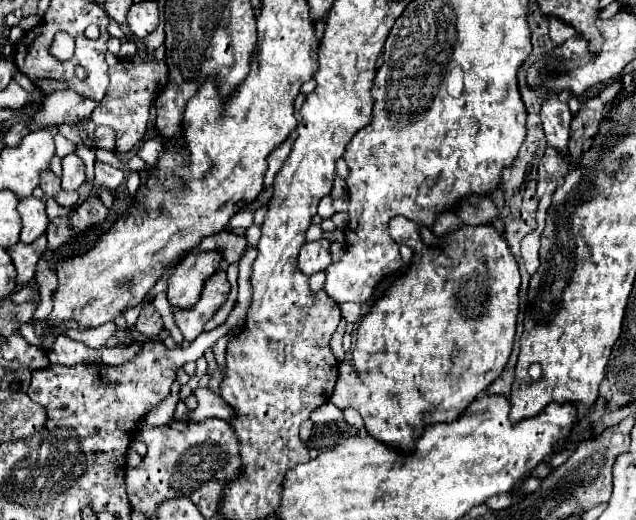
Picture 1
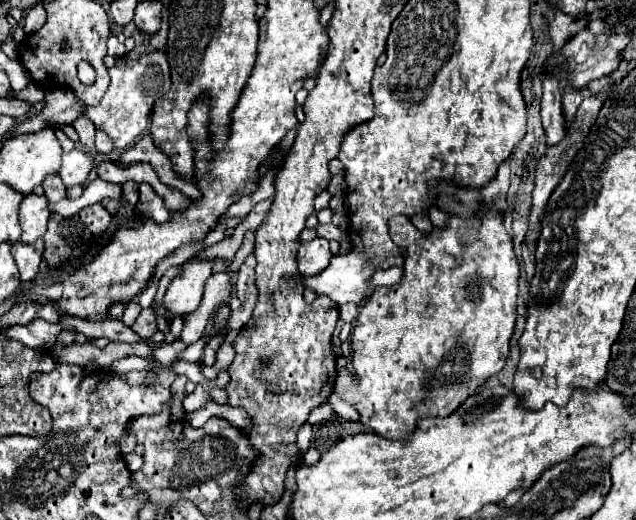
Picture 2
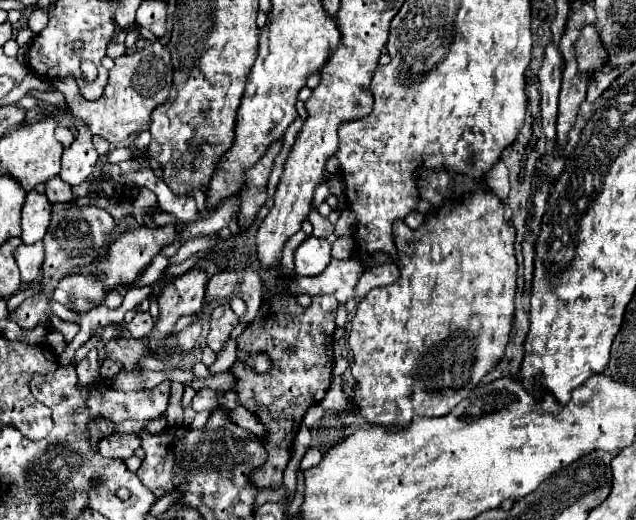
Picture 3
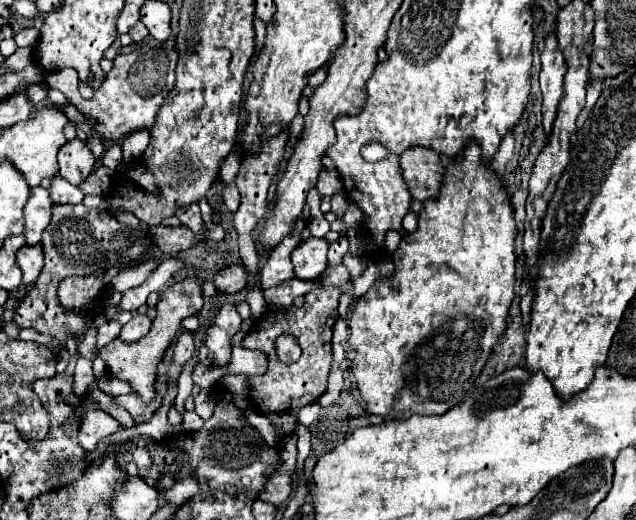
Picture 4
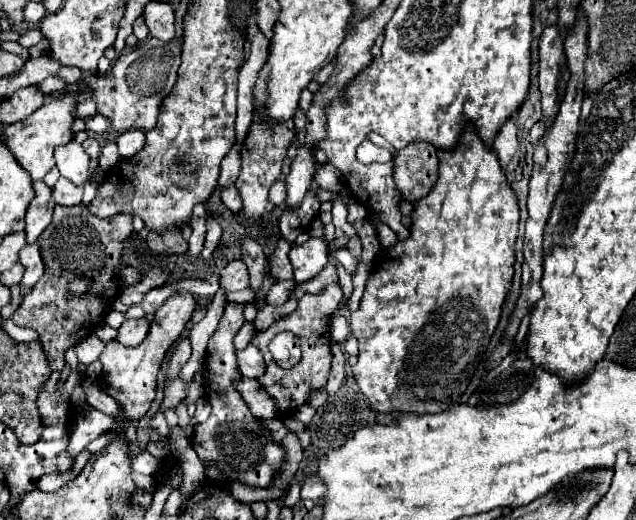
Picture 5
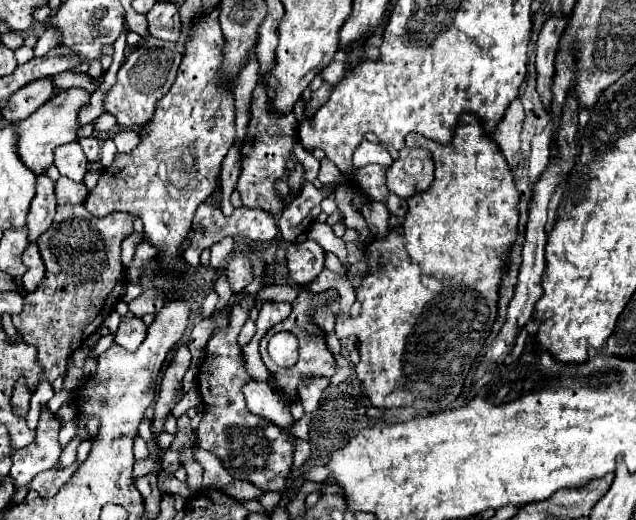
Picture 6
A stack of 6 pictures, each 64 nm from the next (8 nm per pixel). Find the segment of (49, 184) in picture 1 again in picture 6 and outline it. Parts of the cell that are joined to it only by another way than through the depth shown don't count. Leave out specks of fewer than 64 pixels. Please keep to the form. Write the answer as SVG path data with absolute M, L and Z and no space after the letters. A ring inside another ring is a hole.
M60 176L54 190L56 190L58 204L84 204L84 200L88 196L88 190L82 182L76 184L74 180L68 180L64 176Z

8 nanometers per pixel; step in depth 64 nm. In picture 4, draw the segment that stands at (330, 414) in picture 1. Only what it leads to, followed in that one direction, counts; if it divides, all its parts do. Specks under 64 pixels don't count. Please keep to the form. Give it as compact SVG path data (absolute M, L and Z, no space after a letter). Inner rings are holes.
M318 402L304 406L304 408L300 410L300 416L298 416L300 424L304 424L304 426L310 426L310 424L312 424L312 422L318 418L318 412L320 412L320 406L318 406Z

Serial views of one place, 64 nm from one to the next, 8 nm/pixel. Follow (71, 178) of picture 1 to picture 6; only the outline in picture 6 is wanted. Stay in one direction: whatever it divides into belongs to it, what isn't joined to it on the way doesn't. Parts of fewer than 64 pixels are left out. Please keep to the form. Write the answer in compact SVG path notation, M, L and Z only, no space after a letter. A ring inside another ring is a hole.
M74 140L70 144L58 146L54 150L54 154L56 154L54 166L60 170L60 174L74 182L82 182L84 174L88 172L88 160L86 160L80 144Z

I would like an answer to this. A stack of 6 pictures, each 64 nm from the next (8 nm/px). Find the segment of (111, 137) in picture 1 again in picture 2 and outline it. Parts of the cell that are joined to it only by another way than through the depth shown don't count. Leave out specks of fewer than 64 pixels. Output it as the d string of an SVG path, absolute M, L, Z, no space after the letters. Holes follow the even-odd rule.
M96 130L96 150L102 152L102 154L110 154L110 152L114 150L112 140L110 140L108 134L102 132L102 130Z

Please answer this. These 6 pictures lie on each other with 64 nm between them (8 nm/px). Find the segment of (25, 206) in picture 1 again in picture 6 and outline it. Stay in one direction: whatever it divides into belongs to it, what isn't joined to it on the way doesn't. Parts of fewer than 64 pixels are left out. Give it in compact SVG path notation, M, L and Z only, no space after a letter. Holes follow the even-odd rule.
M44 174L36 180L36 196L30 204L28 212L28 240L34 242L42 232L48 230L56 212L56 196L54 196L54 182Z

